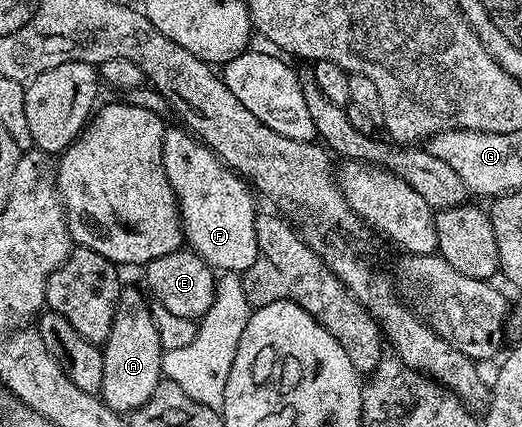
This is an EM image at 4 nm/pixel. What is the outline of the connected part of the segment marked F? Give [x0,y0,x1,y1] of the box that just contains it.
[164,126,260,273]

